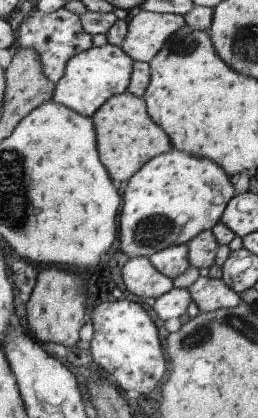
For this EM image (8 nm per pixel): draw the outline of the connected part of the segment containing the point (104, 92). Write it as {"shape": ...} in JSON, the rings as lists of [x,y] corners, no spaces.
{"shape":[[[110,43],[93,45],[88,51],[77,53],[68,61],[66,75],[55,83],[53,100],[76,110],[76,113],[83,114],[84,117],[92,117],[111,97],[127,91],[131,85],[134,65],[134,59],[120,46]]]}

